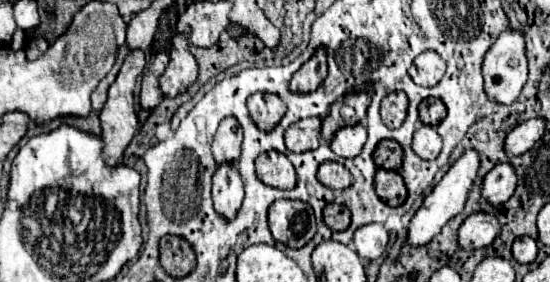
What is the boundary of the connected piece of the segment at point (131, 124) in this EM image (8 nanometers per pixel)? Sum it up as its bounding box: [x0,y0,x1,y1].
[100,50,144,166]

